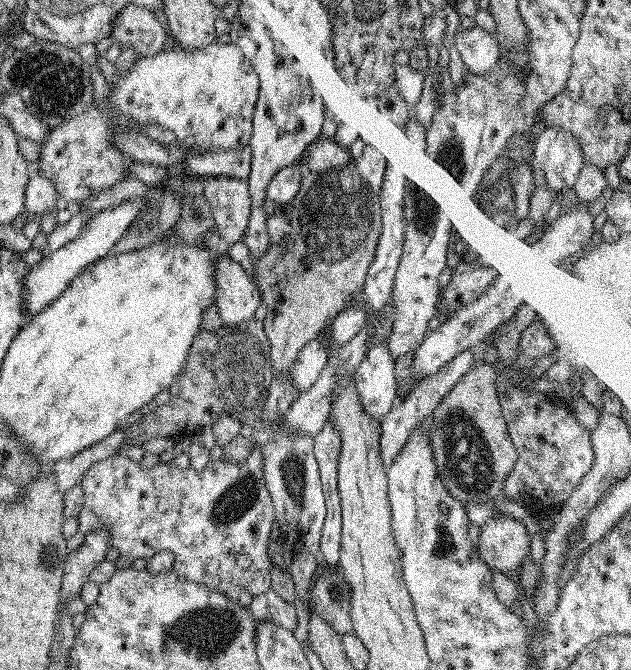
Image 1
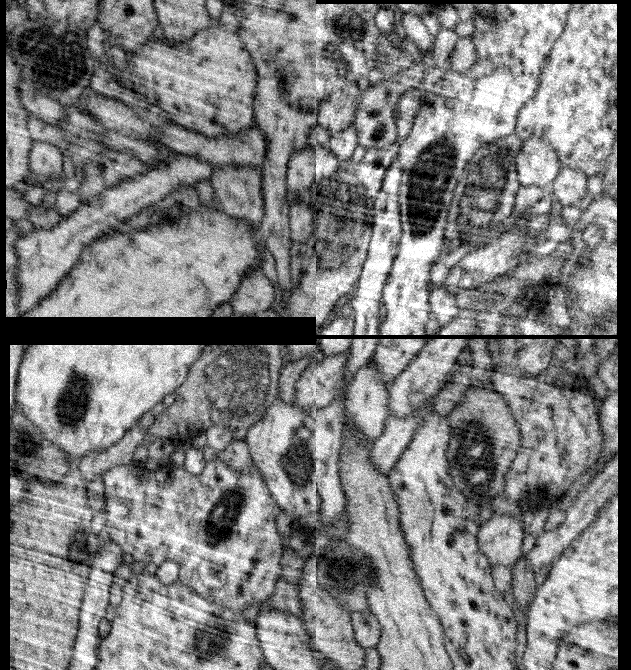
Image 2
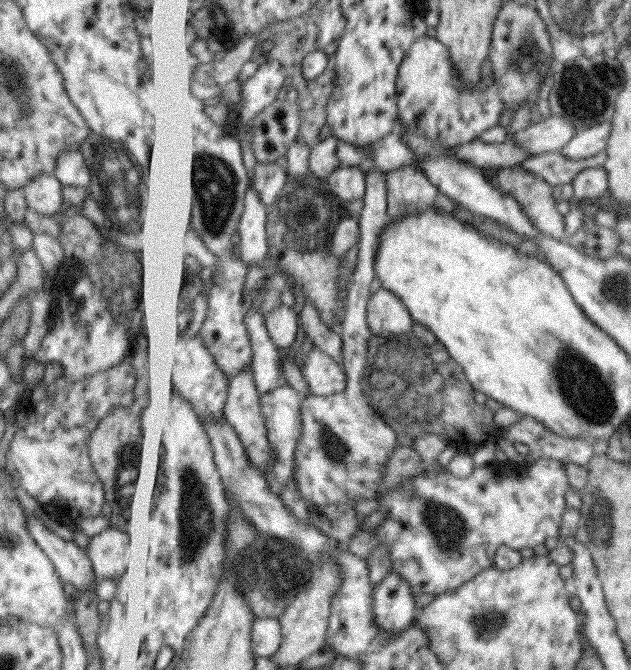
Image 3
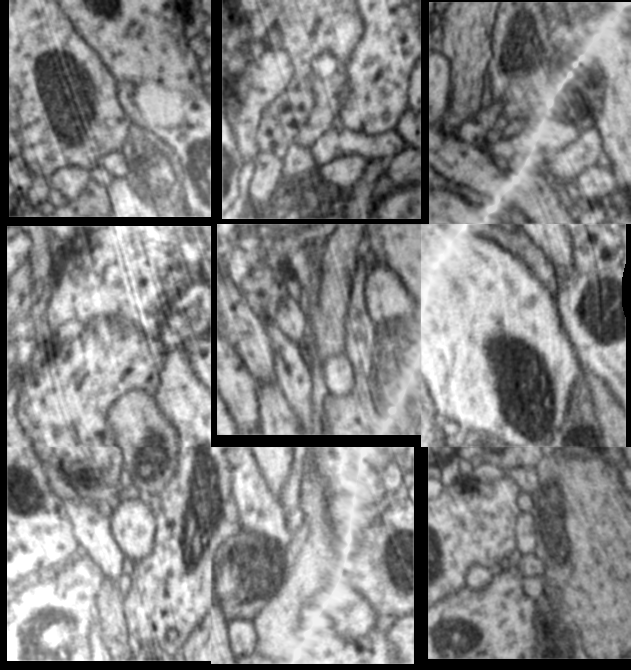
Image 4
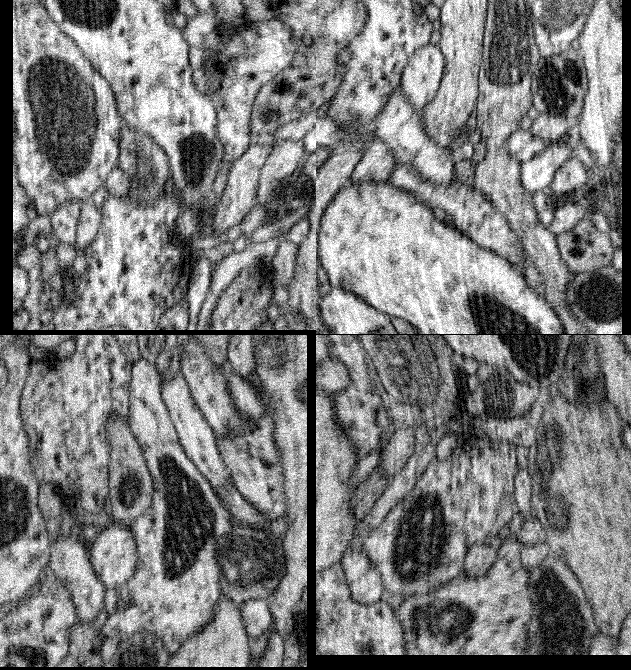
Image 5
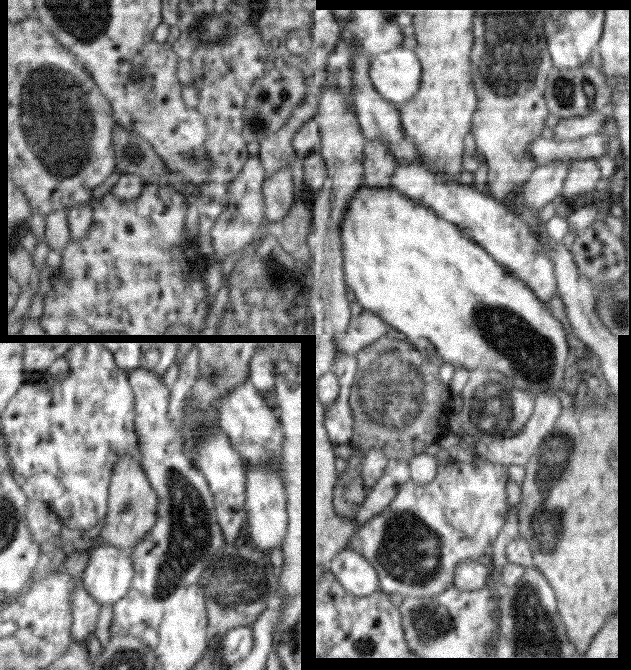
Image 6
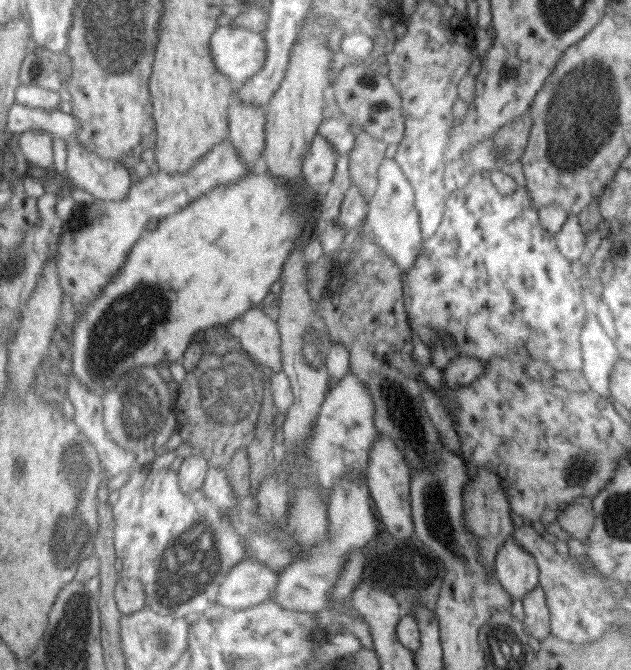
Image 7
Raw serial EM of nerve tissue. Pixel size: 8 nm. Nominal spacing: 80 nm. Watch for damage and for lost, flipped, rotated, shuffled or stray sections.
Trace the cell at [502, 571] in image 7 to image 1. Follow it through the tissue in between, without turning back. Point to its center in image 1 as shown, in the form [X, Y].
[505, 541]

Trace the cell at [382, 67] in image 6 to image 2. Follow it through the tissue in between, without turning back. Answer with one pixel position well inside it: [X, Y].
[207, 84]

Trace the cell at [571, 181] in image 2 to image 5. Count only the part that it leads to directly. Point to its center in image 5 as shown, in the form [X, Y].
[64, 220]

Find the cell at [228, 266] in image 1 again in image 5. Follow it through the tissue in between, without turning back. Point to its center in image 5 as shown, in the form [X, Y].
[349, 317]

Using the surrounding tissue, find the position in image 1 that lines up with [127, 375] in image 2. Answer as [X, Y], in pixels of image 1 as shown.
[115, 369]

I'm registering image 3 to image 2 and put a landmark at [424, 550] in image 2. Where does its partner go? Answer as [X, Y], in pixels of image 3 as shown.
[197, 552]

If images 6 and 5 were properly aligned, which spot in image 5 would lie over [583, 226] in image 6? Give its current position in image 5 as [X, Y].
[572, 221]

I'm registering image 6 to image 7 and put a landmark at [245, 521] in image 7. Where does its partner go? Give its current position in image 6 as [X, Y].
[363, 518]

